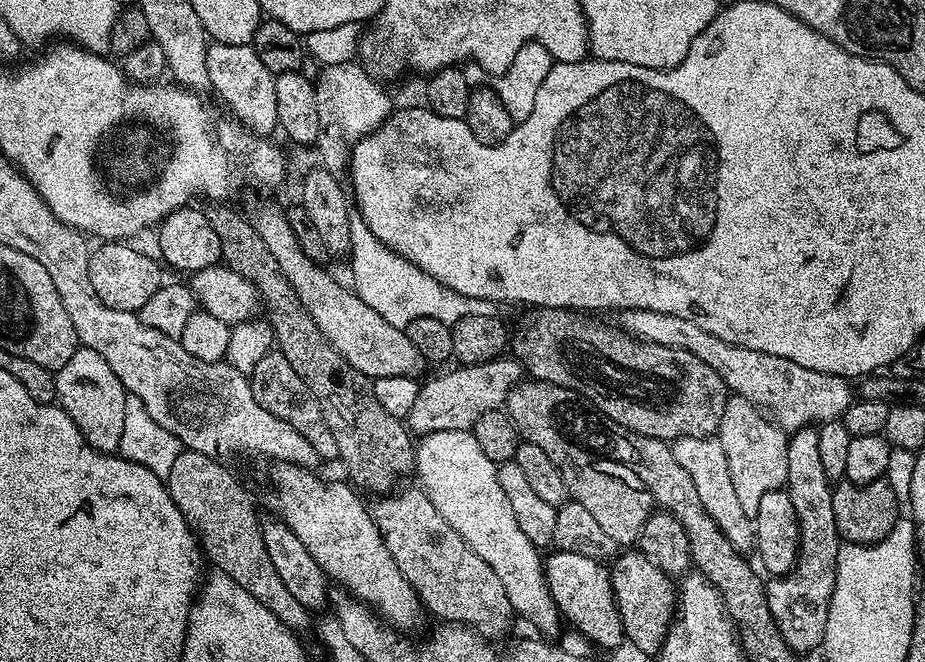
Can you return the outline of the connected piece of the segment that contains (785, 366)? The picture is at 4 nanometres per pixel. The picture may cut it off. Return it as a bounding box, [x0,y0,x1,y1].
[619,308,854,434]

